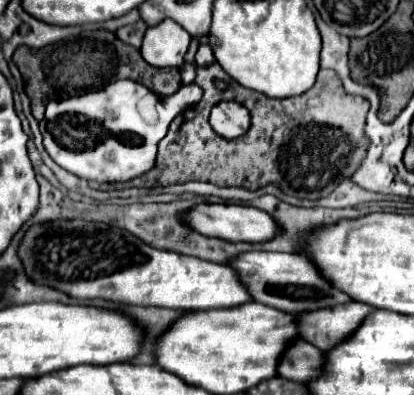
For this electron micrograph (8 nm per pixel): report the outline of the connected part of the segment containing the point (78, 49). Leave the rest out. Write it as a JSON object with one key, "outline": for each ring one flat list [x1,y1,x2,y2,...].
{"outline":[[76,26,74,36,64,38,56,44,44,46,40,50,22,46,18,50,20,54,20,74,24,78,24,88,26,94,32,102,32,116,36,120,42,120,44,108,50,100,64,100,72,96,80,96,80,92,92,92,98,88,104,88,106,84,114,80,134,80,150,88,158,96,168,96,174,94,180,86,180,70,178,68,154,68,144,58,140,52,130,46,120,42,114,32,108,30,90,30,88,26]]}

